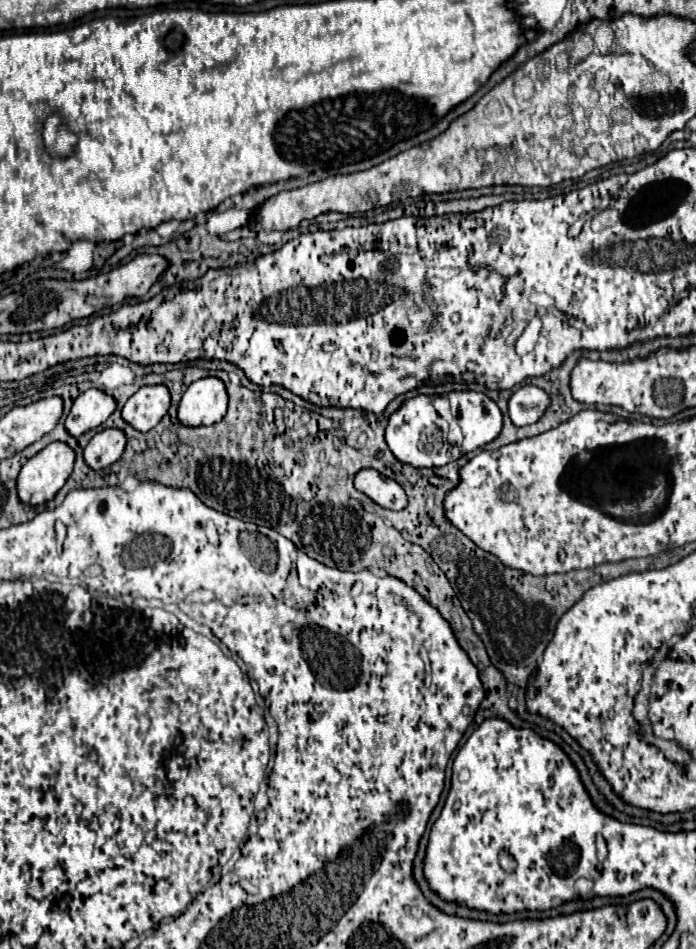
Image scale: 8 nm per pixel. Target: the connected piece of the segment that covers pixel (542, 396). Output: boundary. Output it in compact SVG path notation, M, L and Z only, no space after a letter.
M532 384L522 386L512 394L508 400L510 418L516 426L528 426L546 412L548 408L548 394L542 388L536 388Z

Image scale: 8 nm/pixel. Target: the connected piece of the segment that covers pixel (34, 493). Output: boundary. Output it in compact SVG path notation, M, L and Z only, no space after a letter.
M52 442L30 458L18 476L18 496L36 508L56 496L74 468L74 450L64 442Z

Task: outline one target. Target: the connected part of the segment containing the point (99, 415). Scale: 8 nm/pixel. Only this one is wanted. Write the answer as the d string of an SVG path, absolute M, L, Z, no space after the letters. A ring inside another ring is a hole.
M86 390L74 400L74 406L66 418L66 428L72 436L82 436L84 432L98 428L116 410L116 400L102 390Z

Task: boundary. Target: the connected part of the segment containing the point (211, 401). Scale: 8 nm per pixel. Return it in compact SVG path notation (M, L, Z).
M206 376L188 386L180 400L178 418L188 426L210 426L224 418L228 410L228 392L220 378Z

